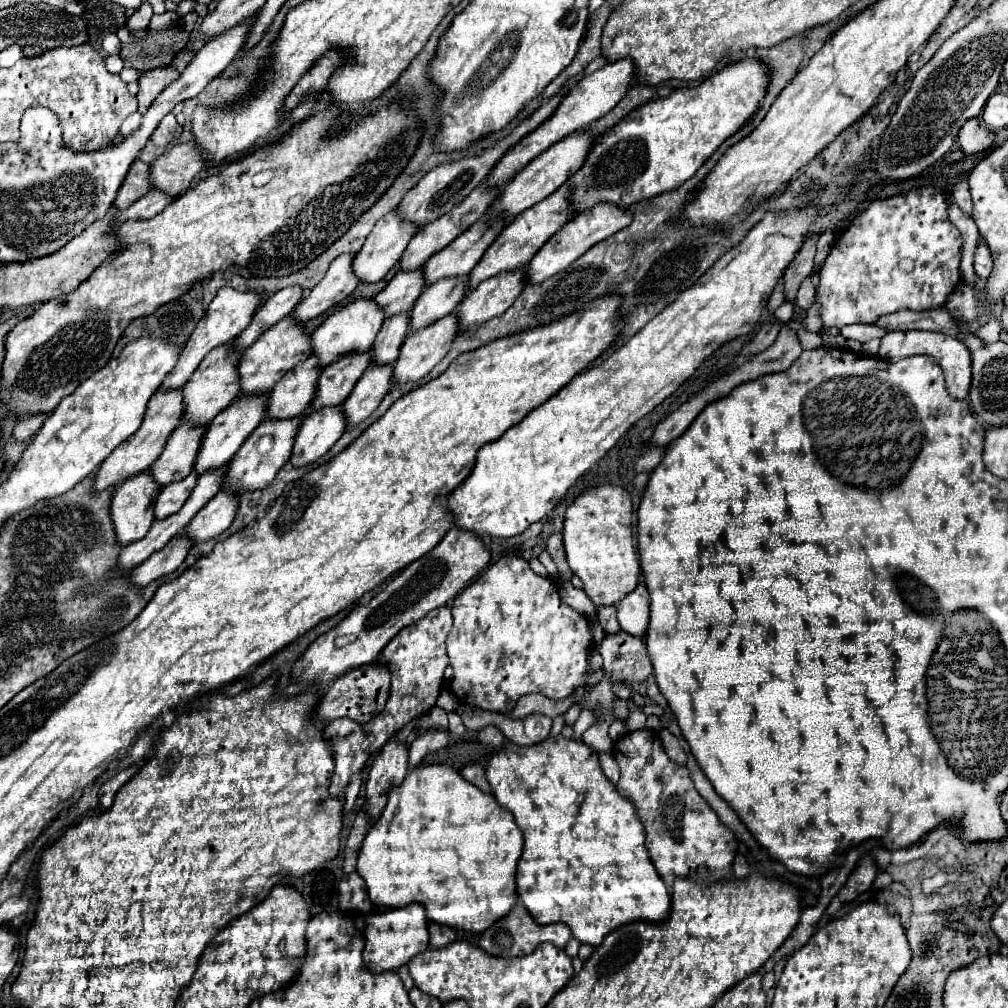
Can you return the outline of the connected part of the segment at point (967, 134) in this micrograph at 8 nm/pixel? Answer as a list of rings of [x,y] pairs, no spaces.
[[[970,119],[962,129],[960,129],[960,135],[958,135],[958,141],[962,145],[962,151],[966,155],[976,155],[980,151],[986,151],[994,145],[994,139],[992,139],[992,131],[982,127],[976,119]]]

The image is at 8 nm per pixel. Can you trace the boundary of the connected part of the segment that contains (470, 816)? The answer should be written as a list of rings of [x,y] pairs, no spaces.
[[[422,765],[410,769],[400,787],[390,789],[388,805],[366,835],[356,867],[376,907],[396,909],[408,903],[420,903],[430,921],[484,933],[516,905],[516,865],[522,847],[524,837],[512,813],[498,805],[492,793],[480,791],[448,765]]]

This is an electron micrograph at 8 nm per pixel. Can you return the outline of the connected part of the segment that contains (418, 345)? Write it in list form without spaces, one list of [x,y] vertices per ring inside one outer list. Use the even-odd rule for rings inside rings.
[[[454,313],[410,333],[394,363],[394,381],[408,383],[422,379],[438,361],[442,361],[458,335],[460,323]]]

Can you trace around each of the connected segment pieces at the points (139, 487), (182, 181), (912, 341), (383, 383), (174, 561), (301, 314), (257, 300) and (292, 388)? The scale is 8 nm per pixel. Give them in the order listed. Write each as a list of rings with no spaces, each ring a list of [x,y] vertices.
[[[150,469],[126,479],[112,497],[112,521],[120,545],[142,539],[154,523],[154,501],[162,487],[154,481]]]
[[[174,143],[152,163],[152,181],[156,189],[178,197],[184,193],[204,167],[204,159],[196,143]]]
[[[890,331],[886,333],[886,337],[882,337],[878,357],[886,361],[900,361],[912,355],[930,355],[938,361],[946,377],[948,393],[954,399],[964,399],[968,395],[968,389],[972,383],[972,357],[970,357],[968,347],[958,337],[944,335],[944,333],[932,333],[932,331]]]
[[[378,365],[366,369],[360,381],[356,383],[354,391],[346,399],[346,403],[342,403],[348,425],[358,425],[360,421],[364,421],[380,405],[390,387],[392,387],[392,365]]]
[[[176,535],[170,543],[164,545],[164,549],[160,549],[158,553],[152,553],[142,565],[138,565],[134,569],[130,583],[144,587],[144,585],[148,585],[150,581],[154,581],[162,575],[174,573],[182,565],[182,561],[186,559],[190,547],[192,547],[190,537]]]
[[[354,253],[336,257],[326,277],[302,299],[302,303],[298,303],[298,307],[292,311],[292,317],[298,321],[308,321],[344,301],[360,285],[360,279],[352,271],[354,257]]]
[[[222,287],[218,291],[218,295],[214,297],[214,301],[208,305],[204,317],[200,319],[200,323],[196,325],[194,333],[190,335],[180,359],[178,359],[178,365],[170,371],[170,375],[166,377],[166,381],[162,383],[162,389],[178,389],[182,387],[190,377],[192,373],[198,369],[198,365],[202,363],[202,359],[206,357],[206,353],[210,353],[210,349],[218,347],[218,345],[224,345],[224,343],[230,343],[232,339],[236,339],[252,321],[252,315],[256,313],[256,309],[264,303],[264,291],[258,289],[258,291],[236,291],[232,287]]]
[[[314,355],[290,369],[270,391],[268,419],[300,417],[316,397],[320,373],[322,365]]]

